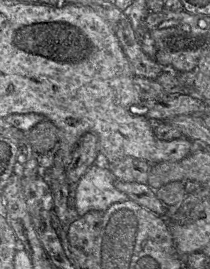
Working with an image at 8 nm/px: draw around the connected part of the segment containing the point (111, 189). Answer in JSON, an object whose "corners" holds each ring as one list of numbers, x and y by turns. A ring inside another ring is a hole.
{"corners":[[92,165,75,186,75,208,78,217,90,211,105,212,110,206,130,198,115,186,116,177,108,168]]}

